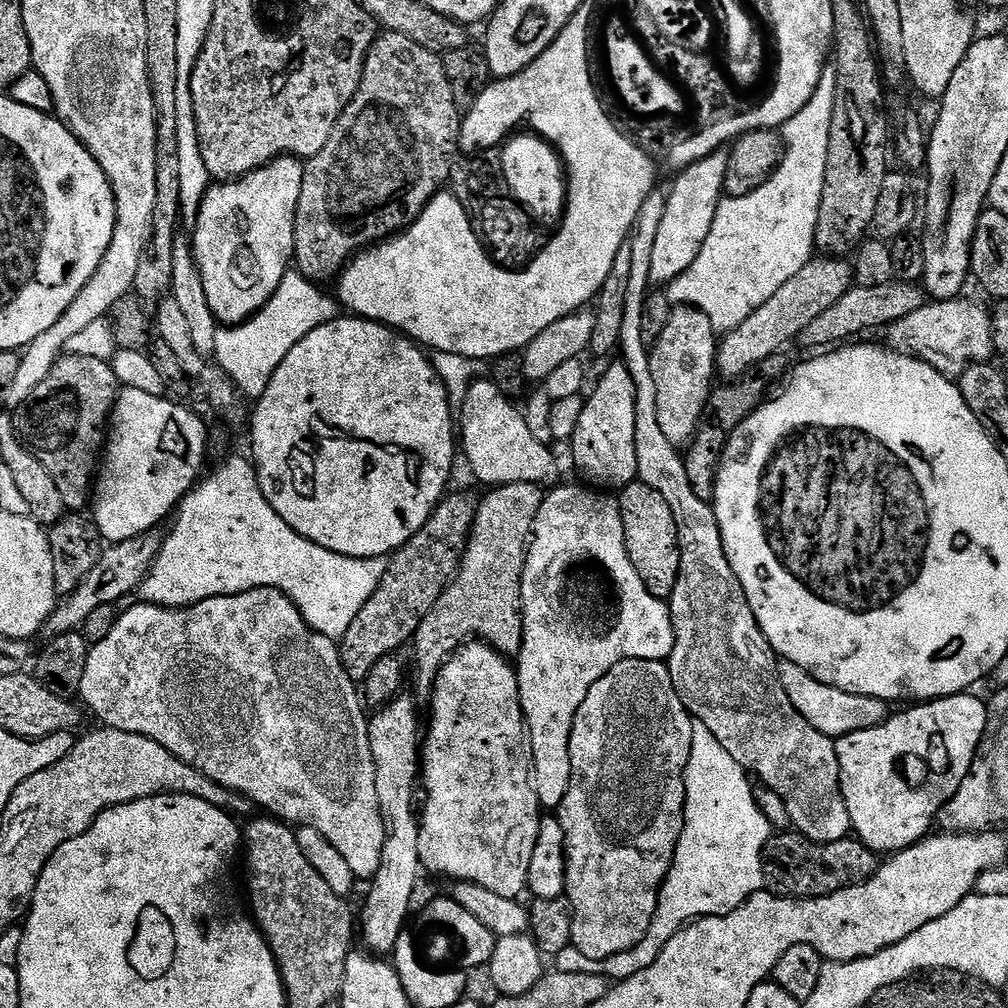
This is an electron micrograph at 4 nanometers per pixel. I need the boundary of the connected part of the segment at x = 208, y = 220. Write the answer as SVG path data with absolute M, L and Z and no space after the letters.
M280 156L264 168L254 170L238 180L216 182L204 196L196 212L196 229L190 232L192 253L206 286L206 302L221 325L241 324L251 318L278 290L282 278L290 271L296 251L296 211L302 194L304 164L294 156Z

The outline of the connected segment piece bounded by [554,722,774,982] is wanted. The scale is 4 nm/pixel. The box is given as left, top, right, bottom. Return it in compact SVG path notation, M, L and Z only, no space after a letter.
M693 723L690 762L684 775L684 829L676 844L674 862L660 885L658 906L654 910L650 930L646 930L646 938L642 938L638 946L605 960L591 960L570 946L554 958L555 971L562 974L598 974L607 976L612 982L629 980L634 974L646 970L646 966L654 966L666 942L670 942L681 928L701 916L730 914L730 910L738 910L738 906L761 891L765 887L764 848L774 829L762 814L751 783L749 773L730 758L722 742L718 742L706 726Z

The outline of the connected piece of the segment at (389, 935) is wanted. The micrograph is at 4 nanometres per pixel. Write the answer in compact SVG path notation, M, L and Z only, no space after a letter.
M400 694L369 719L370 750L376 771L378 806L386 830L382 858L376 875L370 881L372 889L364 900L364 944L372 954L392 954L400 932L405 931L404 919L412 908L416 879L422 873L418 854L420 822L412 806L412 792L418 786L422 772L422 720L416 717L417 701Z

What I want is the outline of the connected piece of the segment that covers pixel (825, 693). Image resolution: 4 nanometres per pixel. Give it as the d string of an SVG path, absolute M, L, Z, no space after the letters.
M780 660L778 667L782 690L786 690L790 702L794 702L794 710L798 710L798 714L802 714L802 718L806 718L806 722L810 722L810 726L814 726L814 730L822 734L839 738L854 730L866 730L870 726L878 726L889 718L890 704L887 700L850 694L846 690L826 686L826 682L818 682L818 678L802 670L802 666L794 666L794 662L789 660Z

